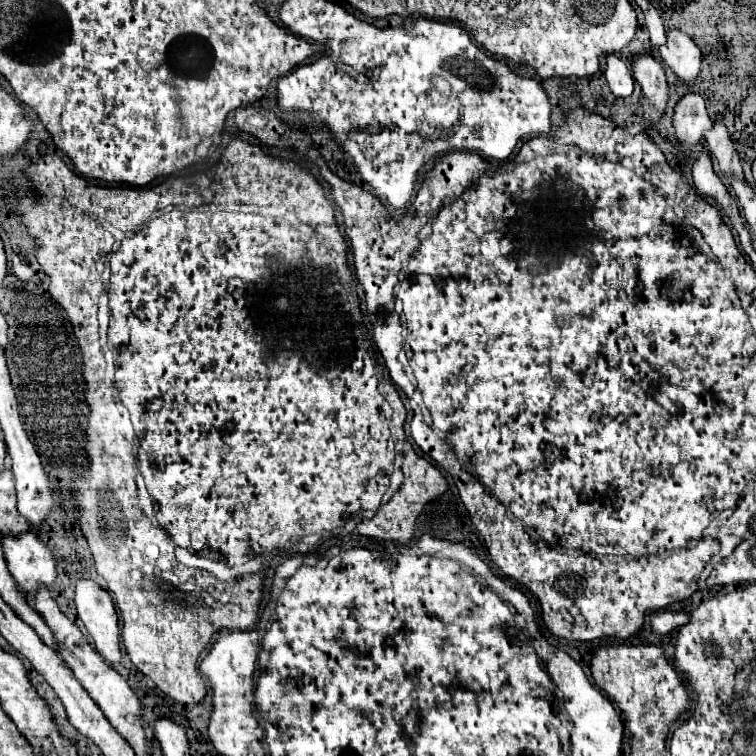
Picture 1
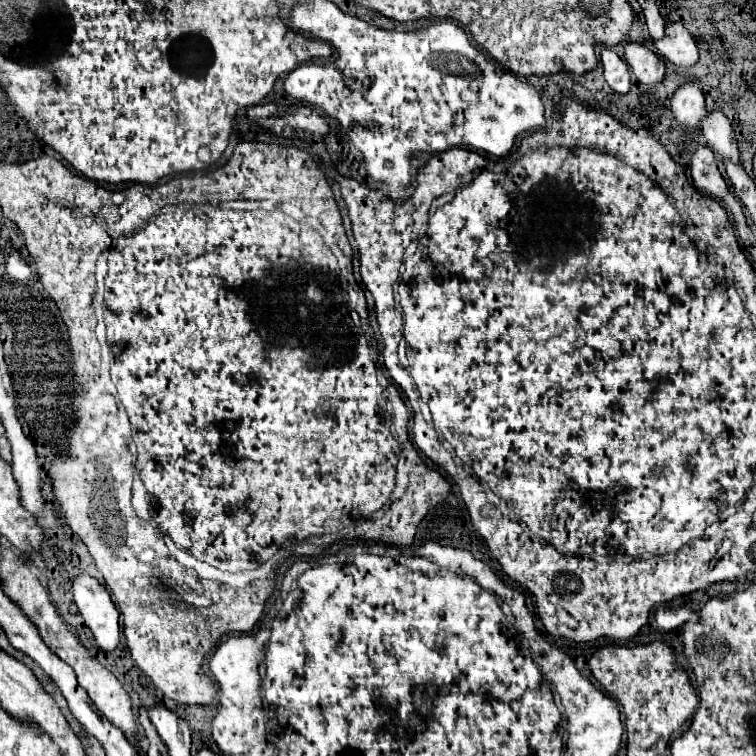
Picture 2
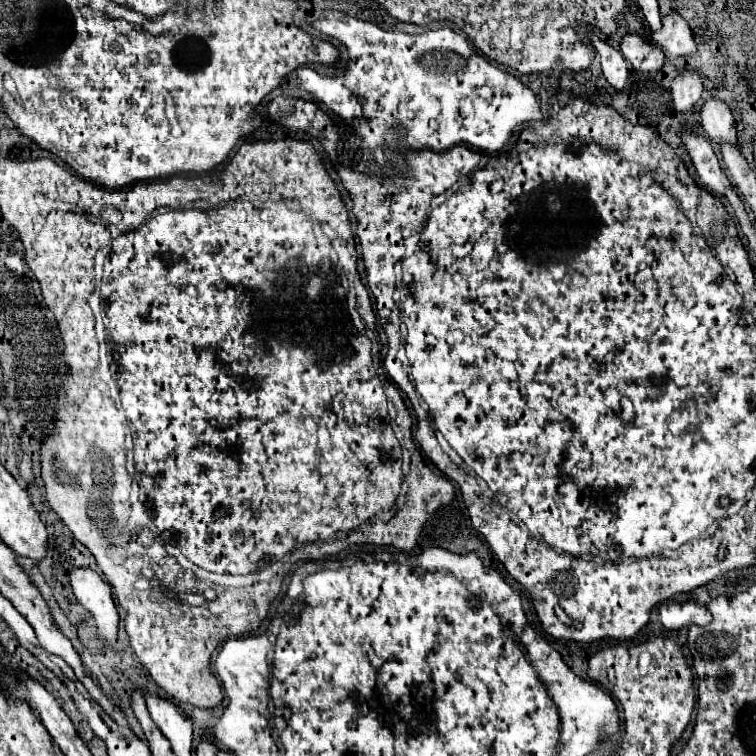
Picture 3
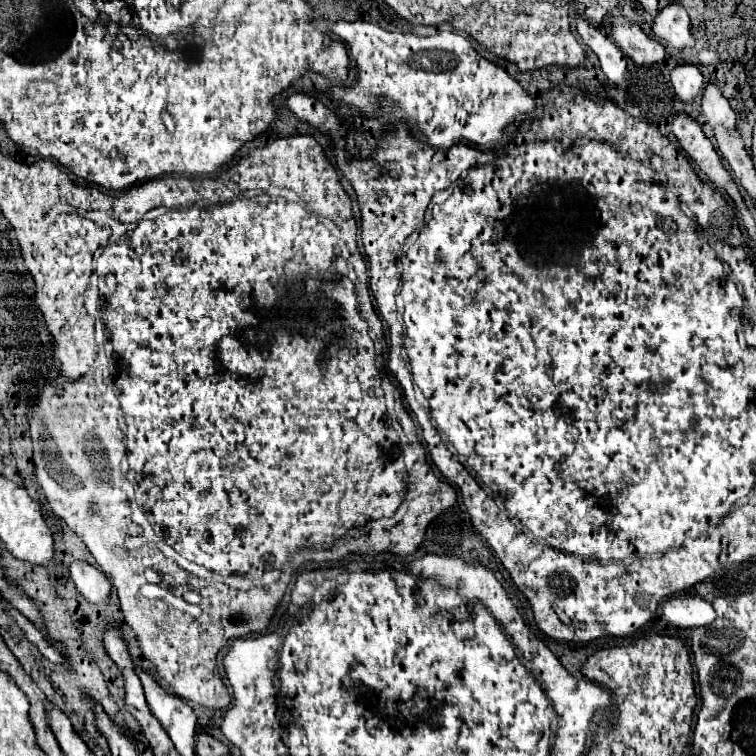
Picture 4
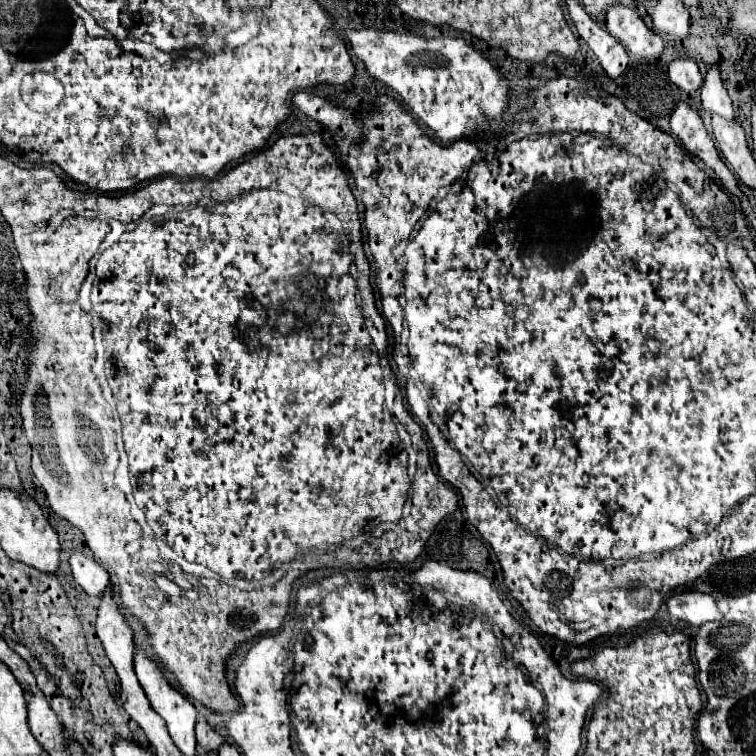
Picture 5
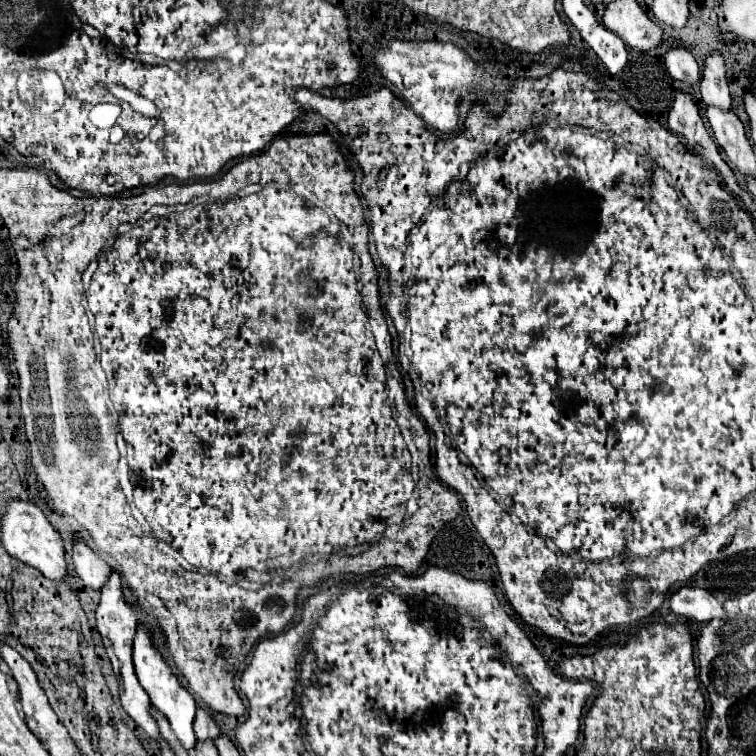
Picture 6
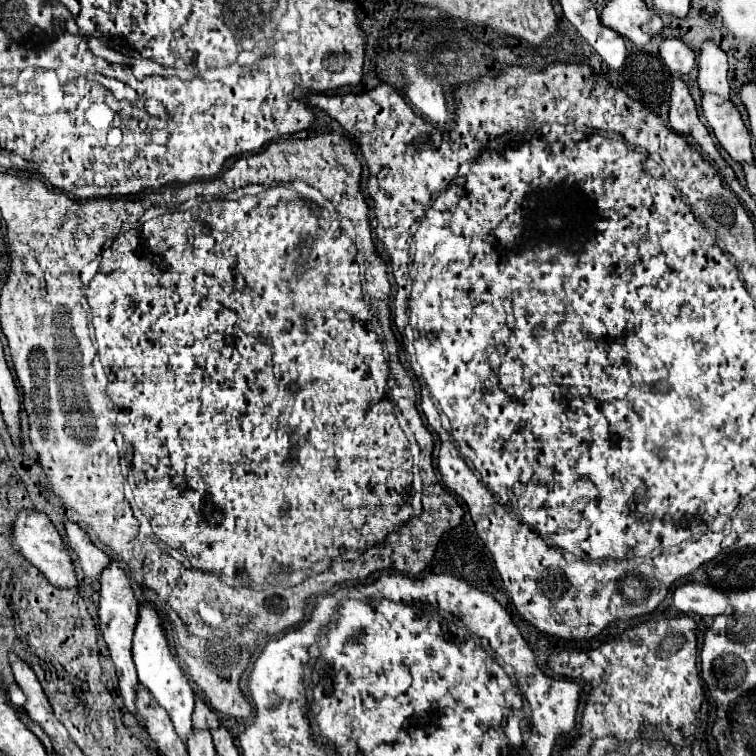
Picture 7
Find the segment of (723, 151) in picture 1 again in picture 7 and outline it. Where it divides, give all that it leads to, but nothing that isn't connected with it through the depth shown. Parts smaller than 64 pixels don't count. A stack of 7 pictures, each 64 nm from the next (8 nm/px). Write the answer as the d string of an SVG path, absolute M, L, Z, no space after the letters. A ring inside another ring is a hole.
M706 40L700 46L700 58L698 58L698 84L702 92L716 92L718 96L728 96L728 62L726 52Z

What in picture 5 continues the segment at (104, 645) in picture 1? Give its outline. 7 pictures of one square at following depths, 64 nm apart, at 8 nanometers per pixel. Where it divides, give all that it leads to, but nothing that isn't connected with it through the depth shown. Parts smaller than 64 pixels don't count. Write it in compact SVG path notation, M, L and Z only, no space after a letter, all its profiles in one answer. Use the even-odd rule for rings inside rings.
M82 552L72 554L70 558L74 580L82 586L86 594L100 596L104 588L110 584L110 574L104 566L100 566L92 556L86 556Z

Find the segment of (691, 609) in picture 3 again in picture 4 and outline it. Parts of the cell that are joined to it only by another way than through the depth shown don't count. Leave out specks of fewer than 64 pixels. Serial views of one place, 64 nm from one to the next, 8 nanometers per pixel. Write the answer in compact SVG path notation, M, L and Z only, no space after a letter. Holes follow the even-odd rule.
M680 596L664 602L664 618L678 628L698 628L712 624L716 612L712 604L700 596Z

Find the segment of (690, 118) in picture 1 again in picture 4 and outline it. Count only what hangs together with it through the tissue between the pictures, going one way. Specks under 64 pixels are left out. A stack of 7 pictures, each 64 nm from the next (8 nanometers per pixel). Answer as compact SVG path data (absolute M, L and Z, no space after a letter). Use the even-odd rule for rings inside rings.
M680 64L670 70L670 82L676 90L676 96L682 102L694 100L704 90L704 78L694 64Z

